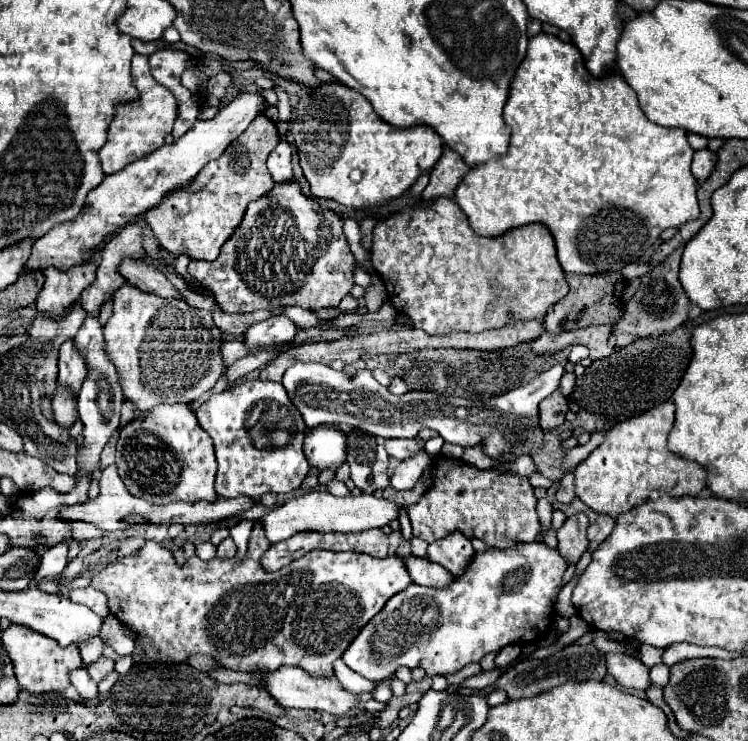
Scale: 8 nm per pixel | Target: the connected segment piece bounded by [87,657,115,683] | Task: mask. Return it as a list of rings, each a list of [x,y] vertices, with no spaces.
[[[101,657],[97,663],[93,663],[93,667],[87,667],[87,671],[89,671],[89,675],[93,677],[93,681],[101,681],[101,679],[105,679],[111,671],[113,671],[113,659],[105,659],[105,657]]]

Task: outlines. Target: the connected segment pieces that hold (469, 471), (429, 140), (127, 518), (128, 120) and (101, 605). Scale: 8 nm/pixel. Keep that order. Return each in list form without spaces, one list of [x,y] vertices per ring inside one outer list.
[[[441,455],[431,463],[431,471],[431,487],[425,491],[419,503],[407,507],[413,525],[413,537],[433,543],[459,531],[469,539],[477,537],[489,547],[497,549],[509,549],[513,545],[531,543],[537,539],[537,497],[533,495],[533,487],[525,477],[497,473],[491,469],[481,471],[463,461]]]
[[[323,83],[311,95],[305,95],[295,111],[293,121],[289,123],[289,131],[295,139],[299,151],[299,163],[309,181],[311,193],[315,199],[337,201],[339,205],[361,211],[371,209],[375,205],[385,205],[405,193],[421,173],[429,173],[439,157],[443,155],[441,137],[429,127],[411,127],[411,129],[395,129],[385,123],[371,107],[371,103],[341,83]]]
[[[111,463],[111,465],[107,465],[101,471],[101,477],[99,477],[99,497],[95,501],[89,501],[89,503],[65,509],[65,515],[69,515],[75,521],[93,523],[93,525],[97,525],[99,529],[105,529],[105,531],[117,531],[117,529],[125,529],[125,527],[135,525],[135,523],[157,523],[157,525],[209,523],[209,521],[219,521],[219,519],[237,515],[237,513],[241,513],[245,509],[251,509],[251,507],[253,507],[253,501],[245,499],[245,495],[241,499],[217,499],[217,503],[181,503],[181,501],[167,503],[167,505],[147,503],[143,499],[133,497],[125,489],[125,485],[123,485],[123,481],[121,481],[121,477],[117,473],[117,465]]]
[[[143,55],[133,57],[131,75],[133,75],[133,83],[135,83],[135,87],[139,91],[139,99],[135,103],[125,103],[125,105],[117,107],[117,115],[115,115],[115,119],[111,123],[107,143],[99,151],[99,159],[101,159],[101,167],[103,167],[105,175],[111,175],[111,173],[131,165],[133,161],[143,159],[149,153],[163,147],[165,137],[171,133],[173,123],[177,119],[177,113],[179,113],[175,95],[167,87],[163,87],[159,83],[153,85],[153,77],[149,73],[147,57],[143,57]]]
[[[88,586],[85,588],[71,589],[69,599],[74,603],[80,603],[91,608],[97,615],[107,617],[111,611],[107,607],[107,595],[99,589]]]

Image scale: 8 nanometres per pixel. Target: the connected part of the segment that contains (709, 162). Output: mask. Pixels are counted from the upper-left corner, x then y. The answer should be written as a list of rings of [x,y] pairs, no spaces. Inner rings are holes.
[[[703,149],[703,151],[695,151],[695,157],[693,157],[693,163],[691,163],[691,173],[697,181],[705,181],[709,177],[709,173],[713,171],[717,163],[717,153],[709,151],[709,149]]]

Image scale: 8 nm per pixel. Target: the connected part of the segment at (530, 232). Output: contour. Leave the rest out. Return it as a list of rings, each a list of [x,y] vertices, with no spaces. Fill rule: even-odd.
[[[437,199],[433,207],[419,203],[377,223],[373,231],[371,261],[385,283],[391,305],[405,313],[415,329],[423,329],[429,335],[445,335],[453,331],[481,333],[487,329],[501,329],[513,319],[543,319],[549,307],[569,291],[549,229],[533,223],[513,229],[497,239],[481,237],[469,227],[467,215],[453,199]]]

